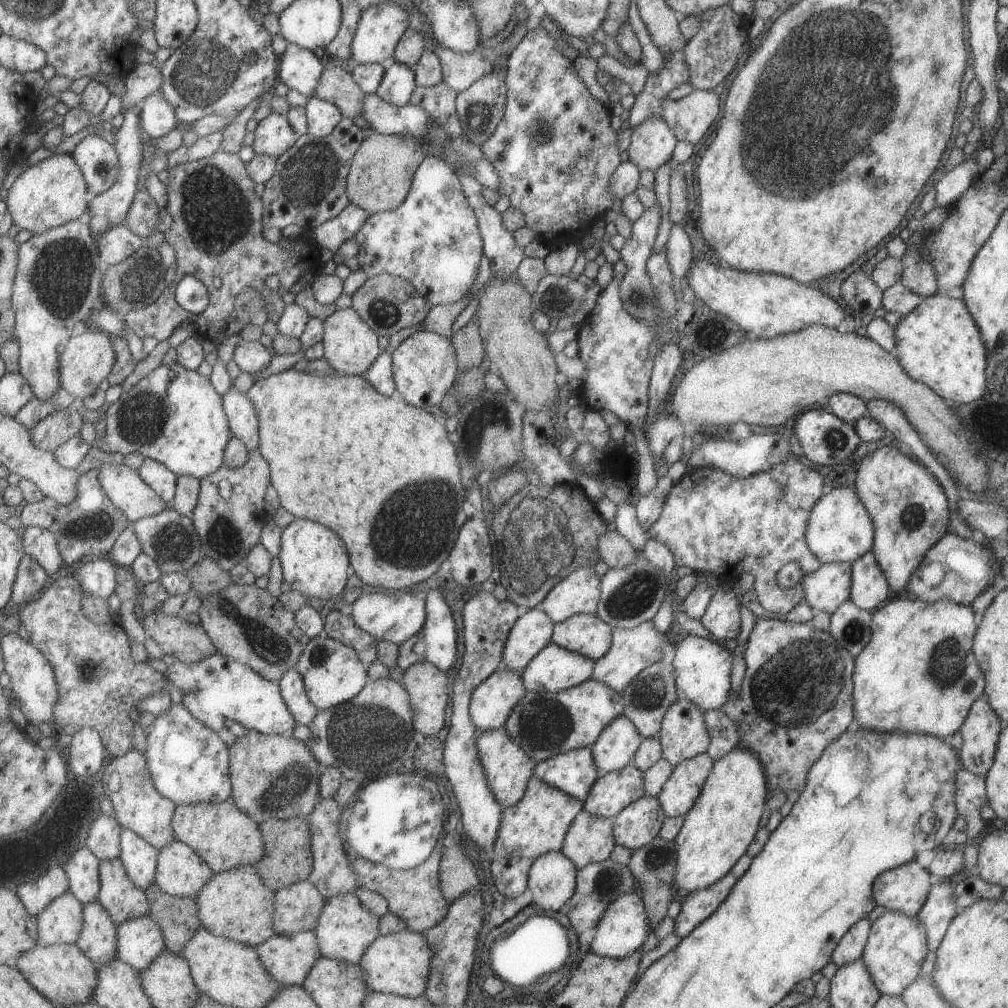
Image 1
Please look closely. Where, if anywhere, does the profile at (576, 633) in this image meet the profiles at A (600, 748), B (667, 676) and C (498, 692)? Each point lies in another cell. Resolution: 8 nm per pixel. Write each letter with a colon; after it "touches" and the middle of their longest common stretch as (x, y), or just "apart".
A: apart
B: apart
C: apart

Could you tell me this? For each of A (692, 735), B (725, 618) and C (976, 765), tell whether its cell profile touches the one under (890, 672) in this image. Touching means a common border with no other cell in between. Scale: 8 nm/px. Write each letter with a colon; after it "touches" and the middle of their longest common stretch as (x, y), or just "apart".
A: apart
B: apart
C: touches (968, 710)

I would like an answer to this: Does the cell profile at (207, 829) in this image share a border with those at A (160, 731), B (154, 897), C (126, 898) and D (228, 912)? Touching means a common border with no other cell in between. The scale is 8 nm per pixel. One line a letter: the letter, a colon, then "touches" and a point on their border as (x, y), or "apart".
A: touches (205, 802)
B: apart
C: apart
D: touches (234, 867)

